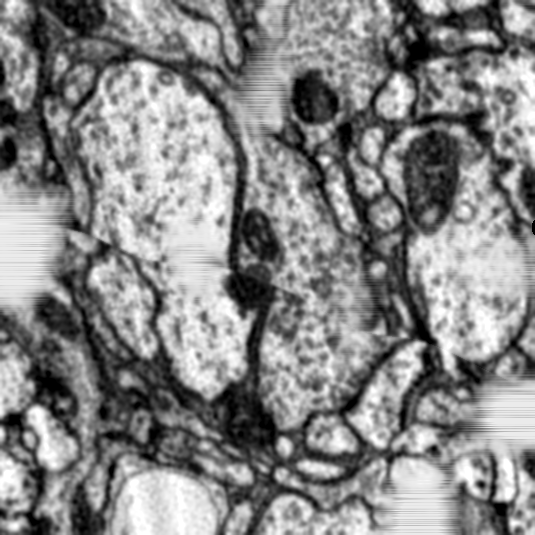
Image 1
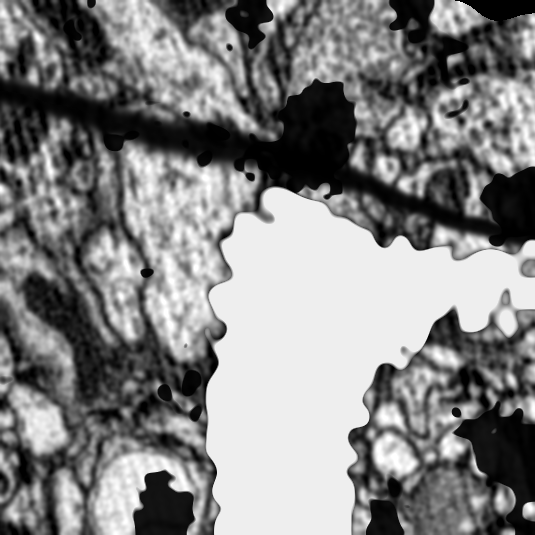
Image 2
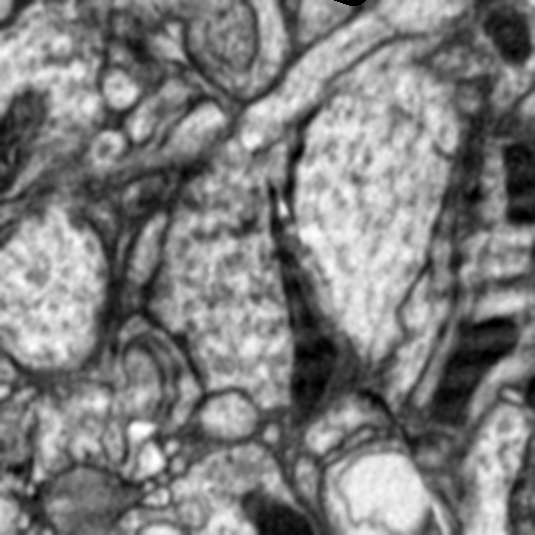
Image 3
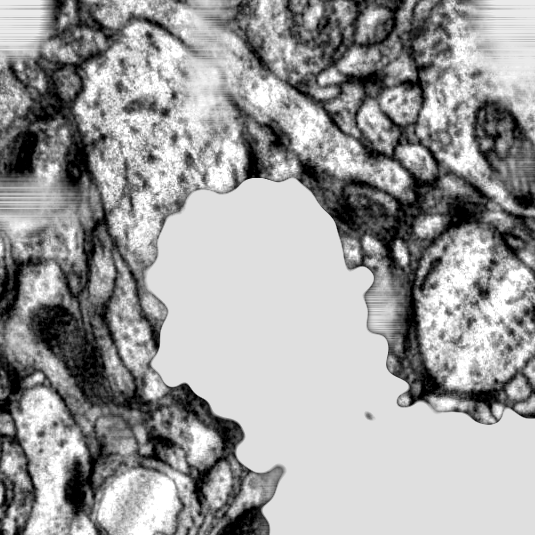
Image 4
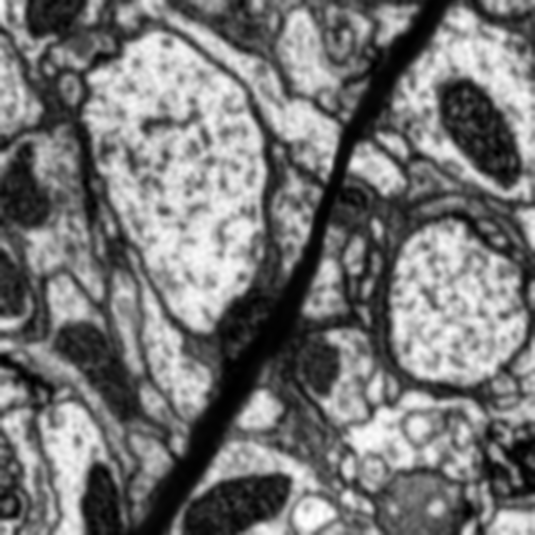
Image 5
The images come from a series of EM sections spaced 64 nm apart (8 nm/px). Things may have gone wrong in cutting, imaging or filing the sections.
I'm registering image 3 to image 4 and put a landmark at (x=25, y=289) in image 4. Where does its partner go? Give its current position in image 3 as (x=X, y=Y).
(x=518, y=304)

